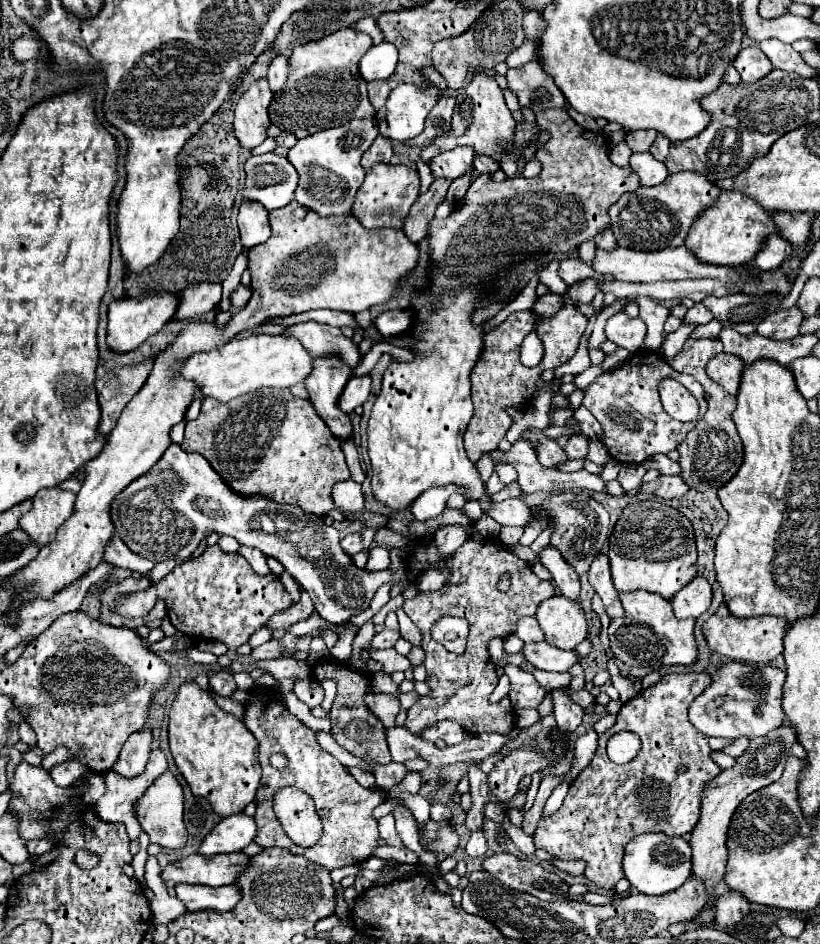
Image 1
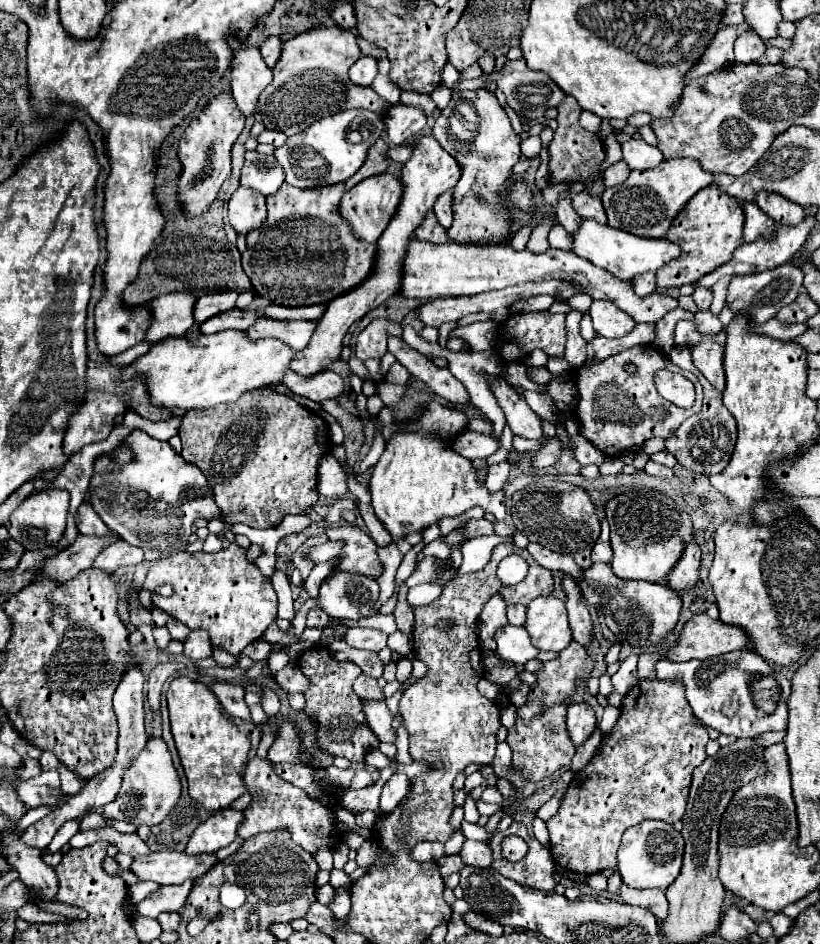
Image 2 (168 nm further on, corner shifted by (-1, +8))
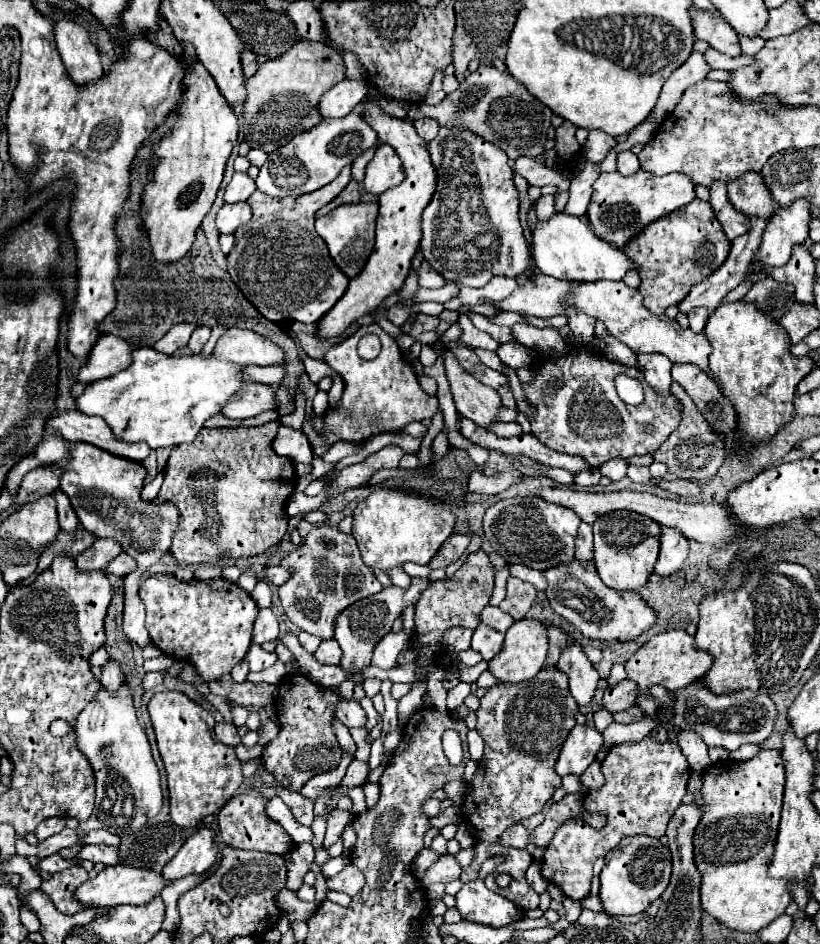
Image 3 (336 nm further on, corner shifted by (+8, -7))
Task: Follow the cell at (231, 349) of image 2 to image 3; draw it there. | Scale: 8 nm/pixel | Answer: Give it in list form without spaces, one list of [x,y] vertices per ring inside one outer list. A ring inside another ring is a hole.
[[[139,348],[133,350],[129,368],[87,384],[85,392],[75,398],[75,404],[87,416],[101,416],[121,442],[145,442],[153,450],[191,444],[203,422],[219,414],[227,400],[245,388],[241,370],[243,366],[217,360],[215,356],[165,356],[153,348]]]

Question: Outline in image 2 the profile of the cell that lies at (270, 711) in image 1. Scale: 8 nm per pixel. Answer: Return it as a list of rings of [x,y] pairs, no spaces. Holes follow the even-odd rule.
[[[258,755],[252,757],[248,767],[246,767],[244,783],[246,783],[250,795],[254,795],[256,791],[262,791],[264,799],[252,801],[246,807],[244,823],[238,829],[240,837],[248,839],[248,837],[254,837],[254,835],[264,833],[264,831],[288,829],[292,835],[292,841],[312,855],[316,855],[322,847],[334,849],[338,843],[342,843],[346,839],[346,835],[336,827],[336,823],[338,823],[336,809],[332,809],[330,805],[324,805],[322,801],[310,797],[304,789],[300,789],[300,787],[296,787],[284,779],[278,779],[278,775],[274,773],[274,765],[268,759],[260,759]]]

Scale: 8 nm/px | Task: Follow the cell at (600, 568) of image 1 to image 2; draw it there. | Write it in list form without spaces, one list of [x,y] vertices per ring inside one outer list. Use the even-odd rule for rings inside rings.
[[[602,519],[600,541],[592,549],[592,563],[600,563],[600,561],[604,561],[604,563],[610,563],[612,561],[612,549],[610,549],[610,537],[608,537],[606,519]]]

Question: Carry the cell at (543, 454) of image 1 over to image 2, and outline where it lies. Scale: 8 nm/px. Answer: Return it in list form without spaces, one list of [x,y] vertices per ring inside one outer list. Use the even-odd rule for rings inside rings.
[[[496,381],[492,385],[492,393],[496,395],[500,407],[506,413],[506,421],[512,427],[514,435],[518,437],[526,437],[526,439],[542,439],[544,431],[542,431],[542,419],[528,407],[526,401],[522,401],[514,389],[504,381]]]

